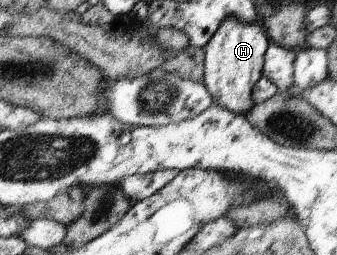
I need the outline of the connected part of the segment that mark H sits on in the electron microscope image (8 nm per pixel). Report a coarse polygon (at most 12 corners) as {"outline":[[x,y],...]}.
{"outline":[[228,17],[204,47],[211,100],[246,117],[271,42]]}

